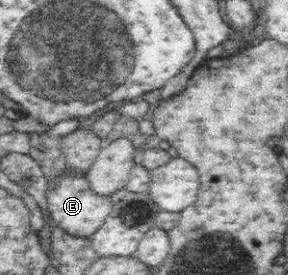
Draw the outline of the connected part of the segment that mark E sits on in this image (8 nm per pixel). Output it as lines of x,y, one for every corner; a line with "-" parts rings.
66,163
66,169
58,173
58,179
54,183
47,183
45,193
45,209
48,217
57,226
64,228
66,232
78,237
90,237
103,224
103,221
113,212
113,203
110,195
94,192
86,172
74,172
74,168

